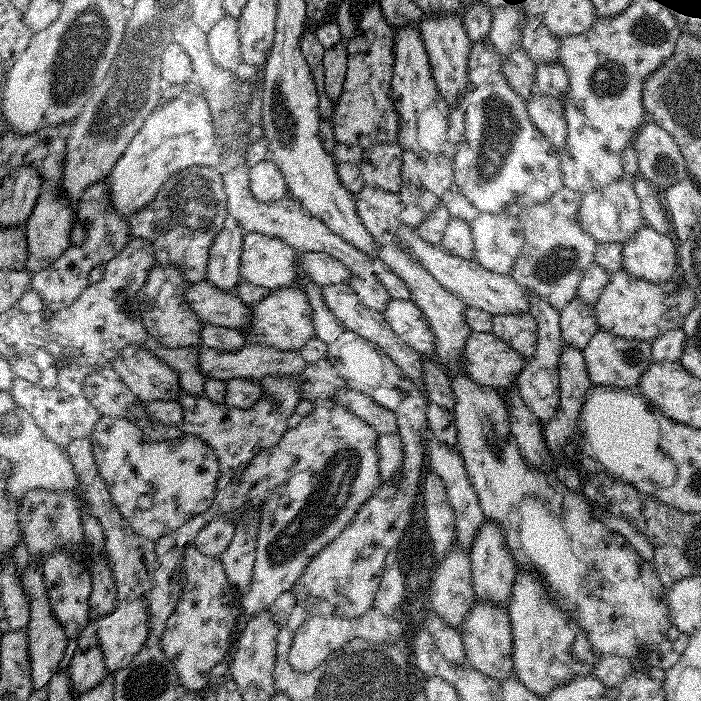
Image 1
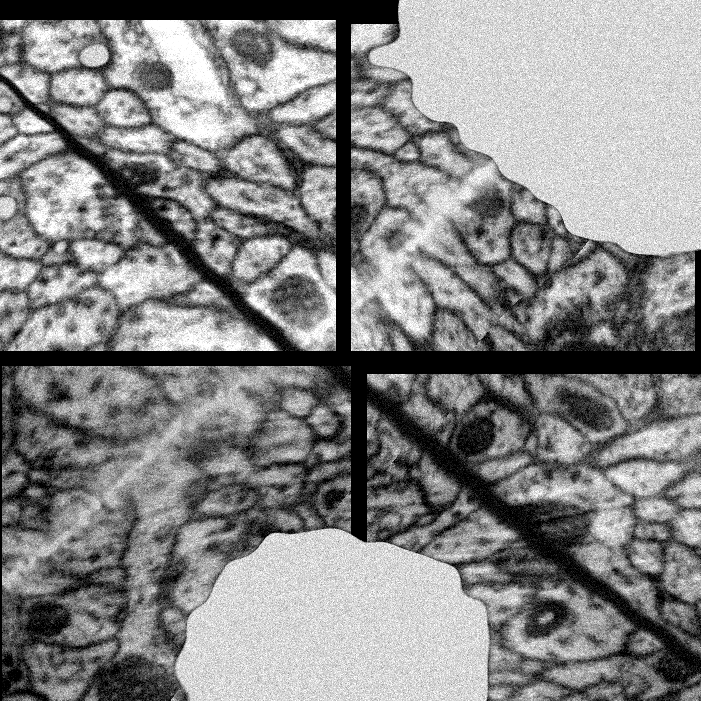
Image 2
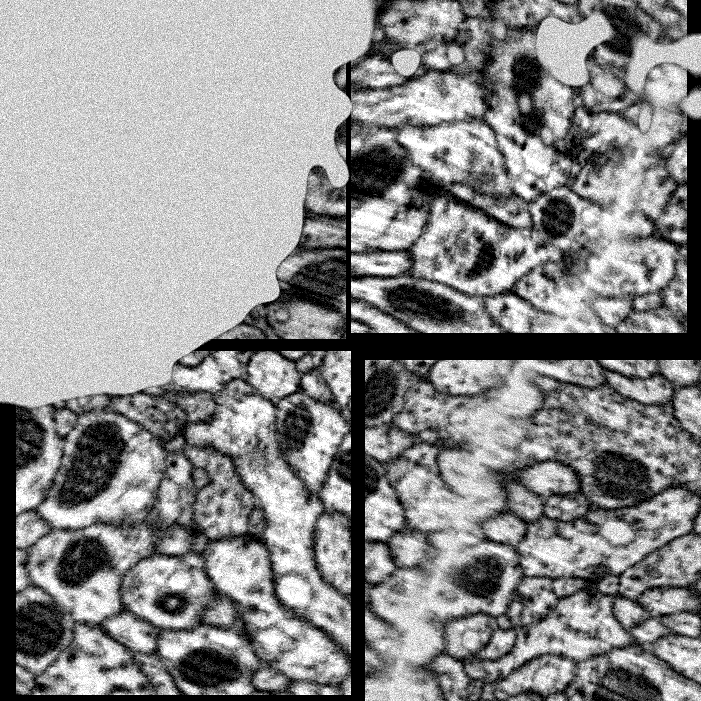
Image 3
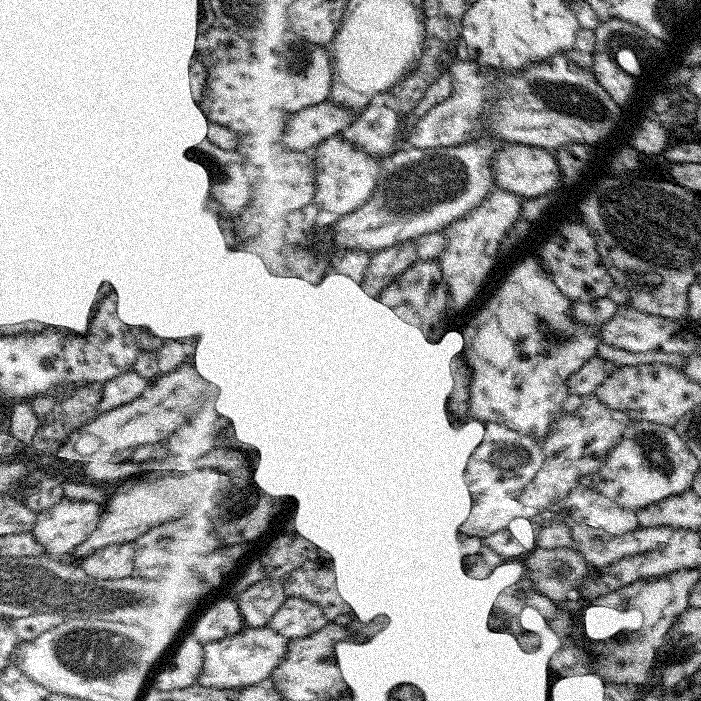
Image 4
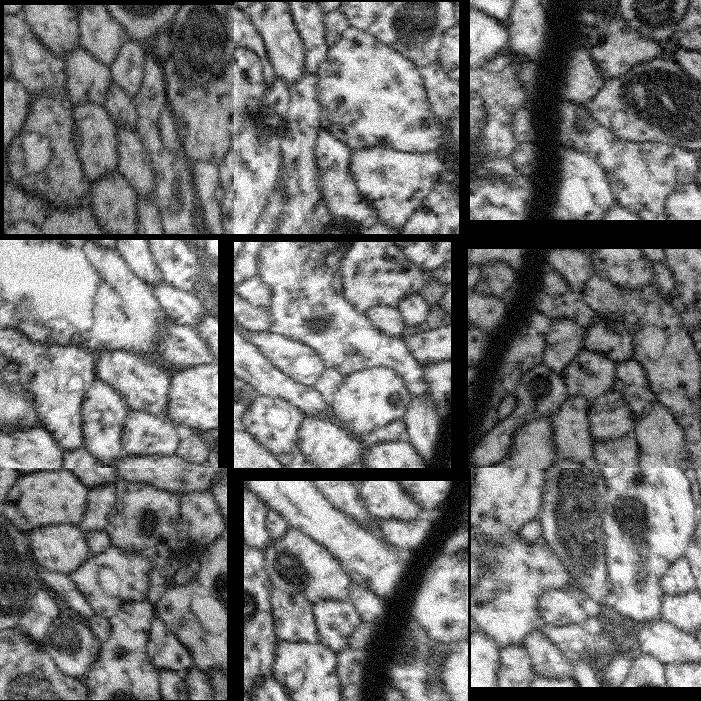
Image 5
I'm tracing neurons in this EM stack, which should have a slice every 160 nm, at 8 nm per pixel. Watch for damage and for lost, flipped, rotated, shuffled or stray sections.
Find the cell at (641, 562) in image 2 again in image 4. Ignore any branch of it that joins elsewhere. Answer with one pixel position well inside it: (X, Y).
(111, 562)

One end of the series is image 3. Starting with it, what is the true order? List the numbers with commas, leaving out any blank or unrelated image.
3, 4, 1, 5, 2

